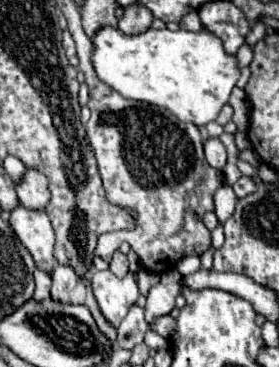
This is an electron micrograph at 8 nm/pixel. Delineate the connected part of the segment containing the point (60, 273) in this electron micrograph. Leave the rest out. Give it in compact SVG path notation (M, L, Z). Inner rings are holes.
M56 264L52 272L52 292L50 292L52 300L70 304L70 292L76 288L76 284L78 284L78 276L74 274L72 266Z

